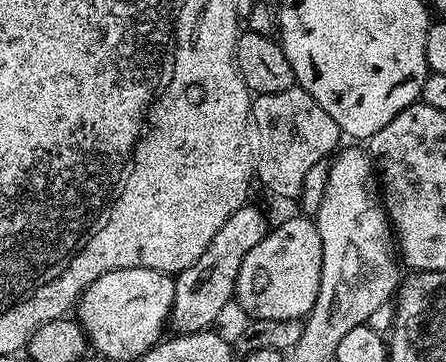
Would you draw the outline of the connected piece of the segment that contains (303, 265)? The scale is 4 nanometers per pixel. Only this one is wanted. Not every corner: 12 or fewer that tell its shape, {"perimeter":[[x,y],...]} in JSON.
{"perimeter":[[308,216],[273,225],[238,268],[253,319],[306,319],[322,280]]}

